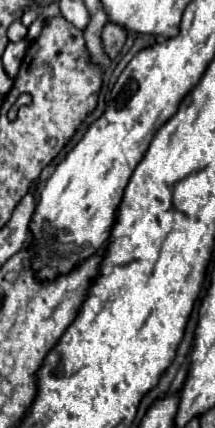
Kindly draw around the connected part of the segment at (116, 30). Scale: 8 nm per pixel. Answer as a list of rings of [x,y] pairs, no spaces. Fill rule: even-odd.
[[[109,22],[105,28],[103,28],[103,44],[105,44],[105,50],[109,54],[109,58],[115,58],[123,44],[127,40],[127,30],[115,22]]]

